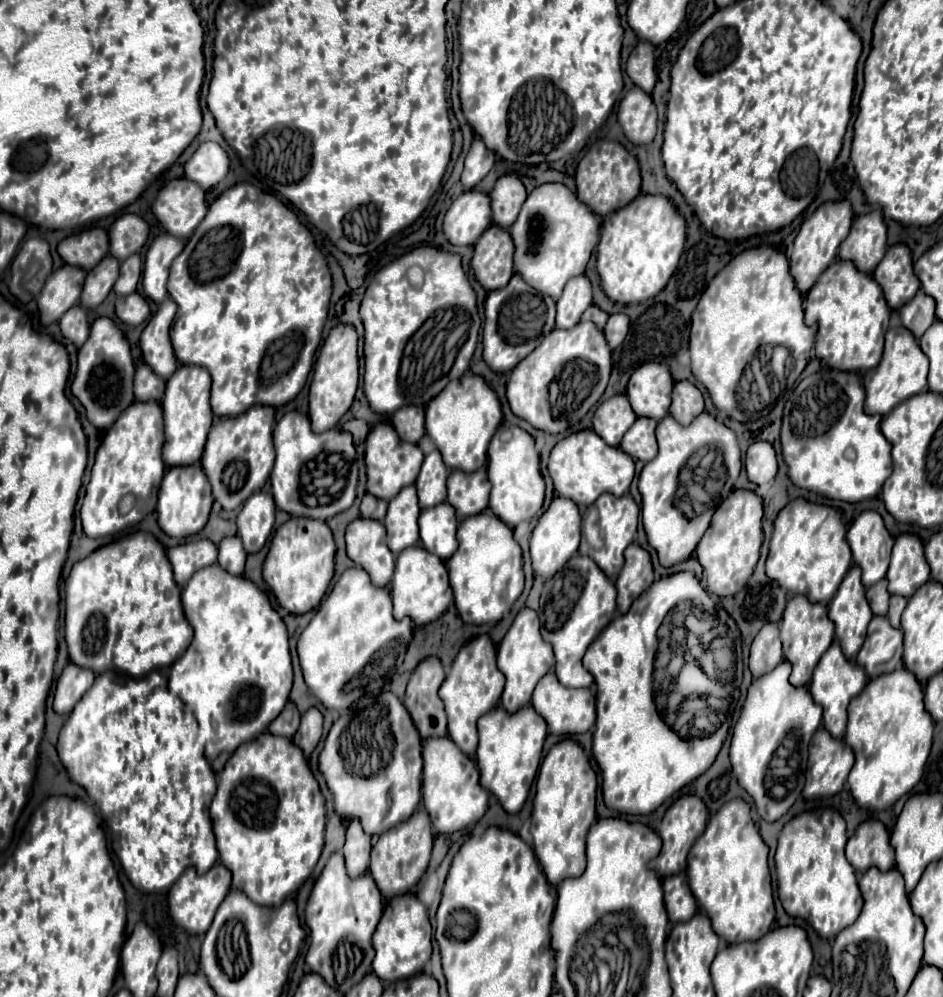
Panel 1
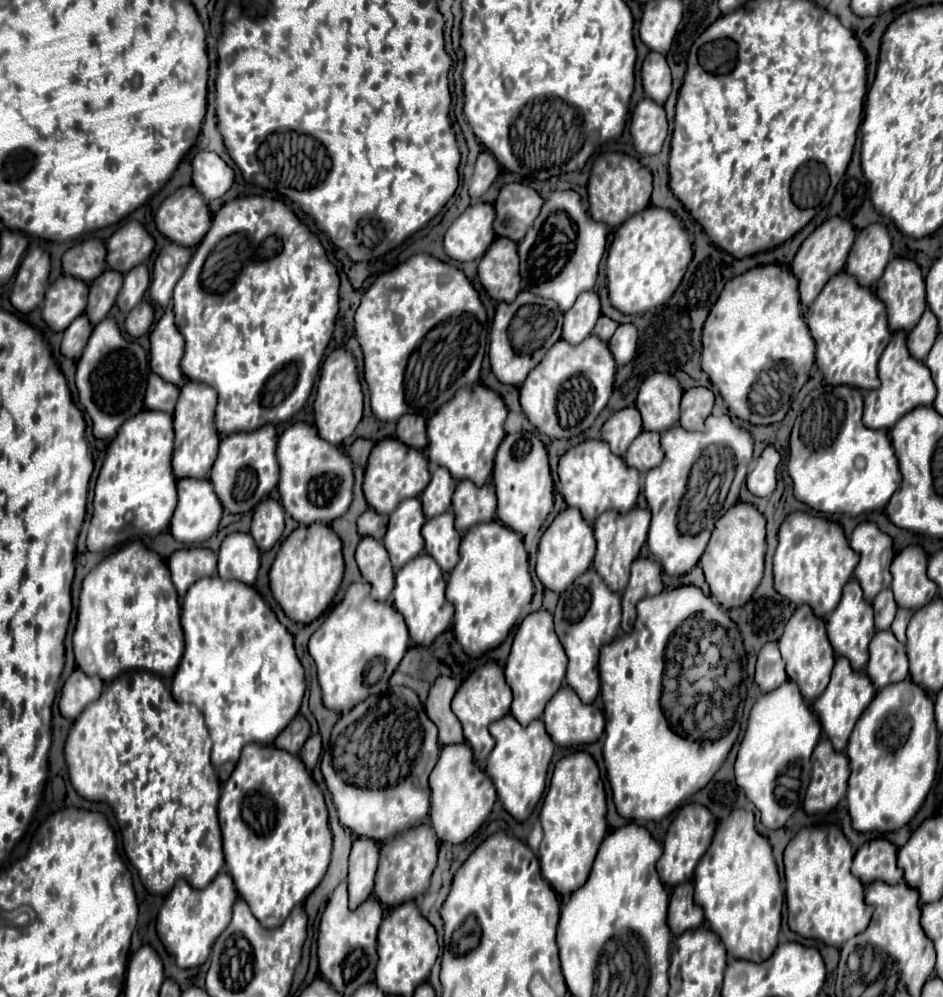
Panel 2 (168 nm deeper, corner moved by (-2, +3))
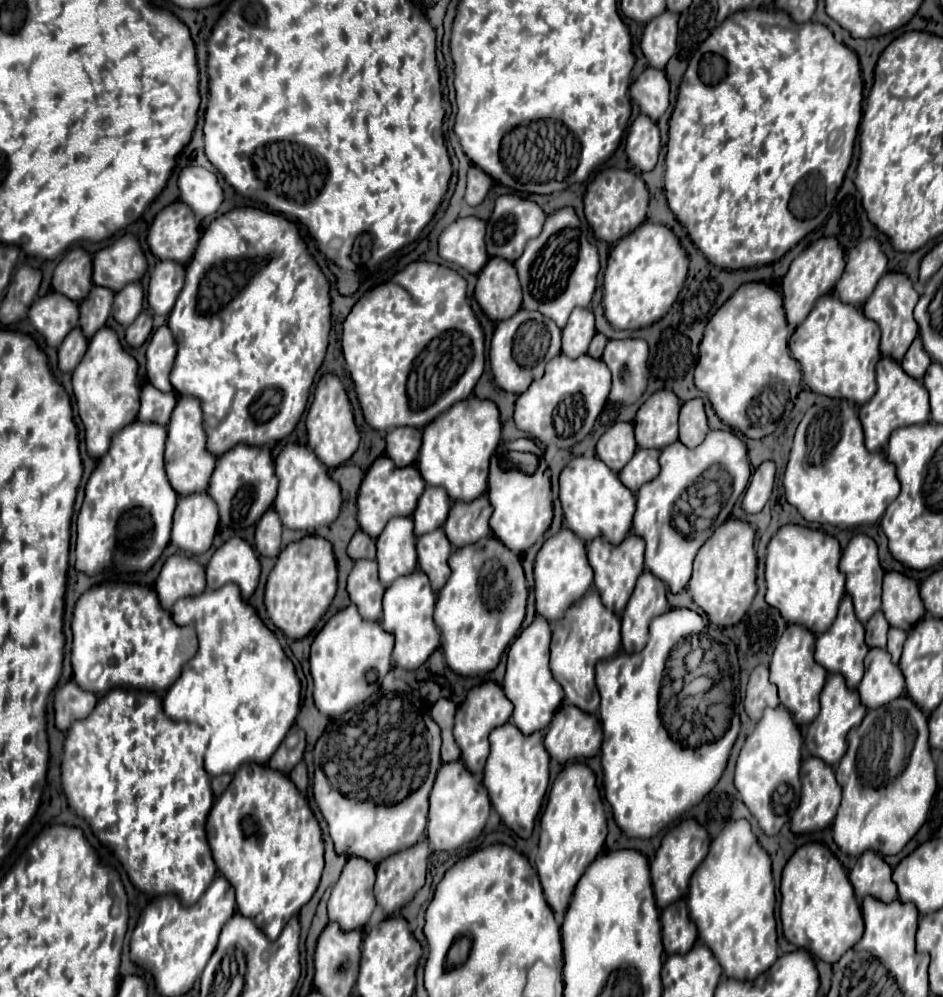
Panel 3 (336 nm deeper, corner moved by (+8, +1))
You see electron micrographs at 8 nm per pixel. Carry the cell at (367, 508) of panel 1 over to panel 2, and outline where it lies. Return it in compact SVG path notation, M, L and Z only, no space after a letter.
M367 508L367 510L359 516L359 520L357 520L359 536L383 538L383 532L387 532L387 520L389 520L387 514L379 514L377 510Z

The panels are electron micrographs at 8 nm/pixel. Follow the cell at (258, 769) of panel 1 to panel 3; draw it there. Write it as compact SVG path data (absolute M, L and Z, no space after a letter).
M245 766L241 774L235 774L231 786L221 798L215 800L207 820L207 840L219 872L235 888L239 914L257 922L265 936L275 942L287 920L311 900L323 872L323 838L321 828L295 784L267 766Z

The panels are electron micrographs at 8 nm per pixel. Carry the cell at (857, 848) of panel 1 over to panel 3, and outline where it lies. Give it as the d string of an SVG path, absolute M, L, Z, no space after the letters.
M863 854L857 866L851 870L849 880L859 900L873 896L887 904L897 900L897 886L891 880L891 874L893 870L877 854Z

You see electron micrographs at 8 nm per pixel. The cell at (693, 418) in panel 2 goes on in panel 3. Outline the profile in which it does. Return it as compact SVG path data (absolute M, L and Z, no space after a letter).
M699 398L693 402L685 402L679 414L679 440L687 448L697 448L707 434L709 434L709 426L707 426L703 402Z

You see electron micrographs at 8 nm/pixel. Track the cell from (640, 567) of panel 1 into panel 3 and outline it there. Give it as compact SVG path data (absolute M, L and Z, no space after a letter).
M645 570L637 580L633 598L629 600L625 614L621 616L623 650L627 654L641 652L649 640L651 620L671 610L665 594L665 584L659 578L655 578L649 570Z

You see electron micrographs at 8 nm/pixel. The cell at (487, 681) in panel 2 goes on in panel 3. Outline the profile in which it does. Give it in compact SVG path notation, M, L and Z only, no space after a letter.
M485 682L481 686L475 686L469 694L467 700L461 704L457 710L455 718L455 738L461 748L461 760L473 774L481 774L485 768L485 760L489 754L489 732L497 726L503 726L509 722L513 714L513 704L507 700L503 688L493 682Z

